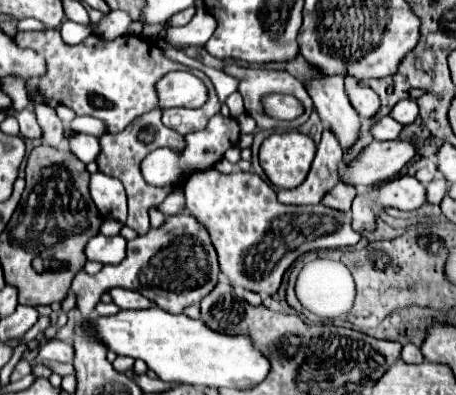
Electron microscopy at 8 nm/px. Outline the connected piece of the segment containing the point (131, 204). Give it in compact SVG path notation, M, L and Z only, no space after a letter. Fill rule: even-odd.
M144 113L144 115L136 117L118 135L102 135L100 137L102 153L96 157L98 171L102 171L104 175L110 175L110 177L116 177L116 179L122 181L122 185L126 189L126 195L128 195L128 221L126 221L126 225L132 227L138 235L144 235L150 229L150 223L148 223L148 207L160 205L166 199L166 195L170 193L170 189L146 185L146 181L144 181L144 177L140 173L140 161L150 151L154 151L150 147L156 147L158 149L158 143L160 143L160 147L168 147L172 139L184 139L184 137L178 135L178 133L174 133L174 131L170 131L168 127L164 127L162 121L160 121L160 115L158 117L152 117L152 113Z

